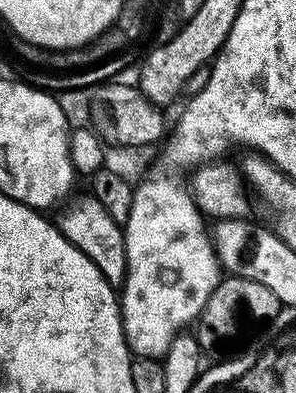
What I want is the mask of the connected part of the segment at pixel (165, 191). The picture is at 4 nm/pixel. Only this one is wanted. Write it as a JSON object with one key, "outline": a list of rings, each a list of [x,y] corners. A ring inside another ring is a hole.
{"outline":[[[148,179],[144,184],[137,186],[132,192],[133,201],[132,208],[129,213],[128,223],[123,224],[124,233],[124,258],[126,260],[126,271],[128,267],[128,276],[124,279],[124,295],[122,291],[122,314],[124,317],[124,335],[128,338],[128,346],[136,357],[143,357],[145,360],[159,360],[161,357],[167,356],[168,348],[176,339],[177,335],[185,330],[187,323],[192,323],[201,318],[204,314],[204,307],[208,304],[208,299],[214,293],[214,289],[222,278],[222,268],[220,258],[216,255],[216,245],[213,236],[210,234],[210,227],[207,227],[205,216],[199,207],[196,206],[196,200],[192,198],[189,188],[184,187],[176,179]]]}

